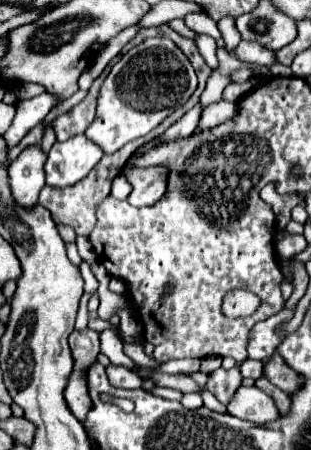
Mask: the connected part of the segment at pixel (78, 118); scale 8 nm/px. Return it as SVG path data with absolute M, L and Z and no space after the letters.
M96 79L88 91L88 95L76 105L72 107L68 113L60 115L56 121L54 121L54 131L56 131L56 137L58 141L66 141L78 133L84 133L86 127L94 121L94 115L96 115L96 95L100 91L100 83L102 79Z

